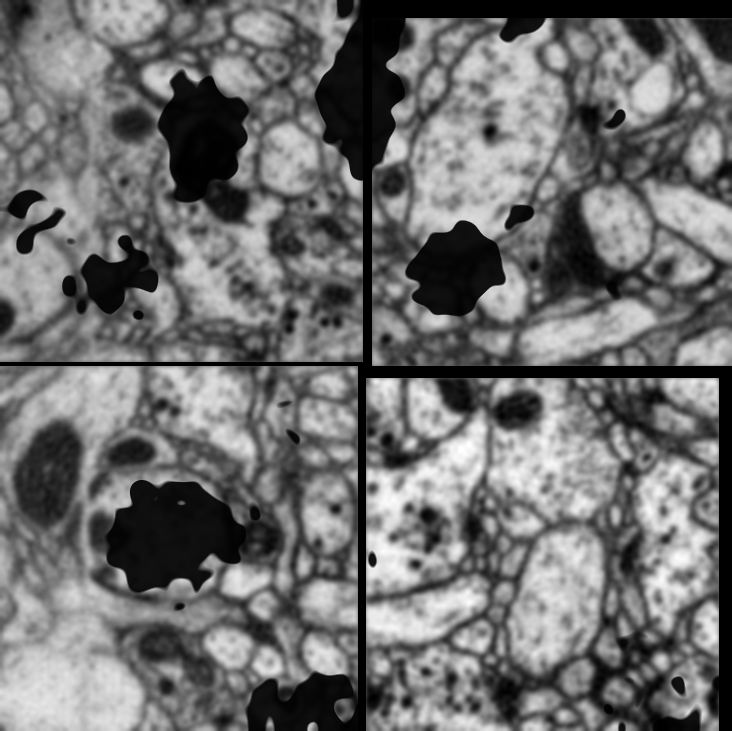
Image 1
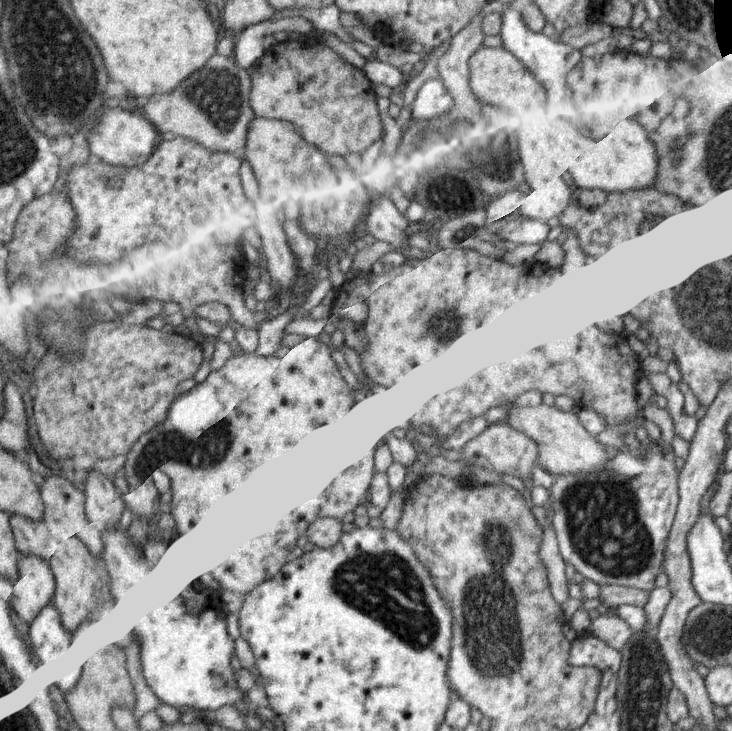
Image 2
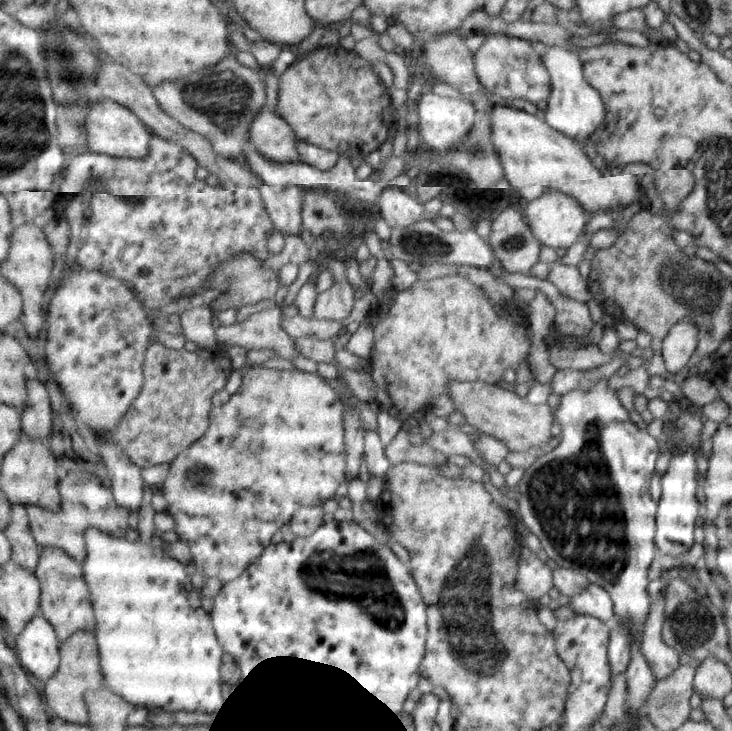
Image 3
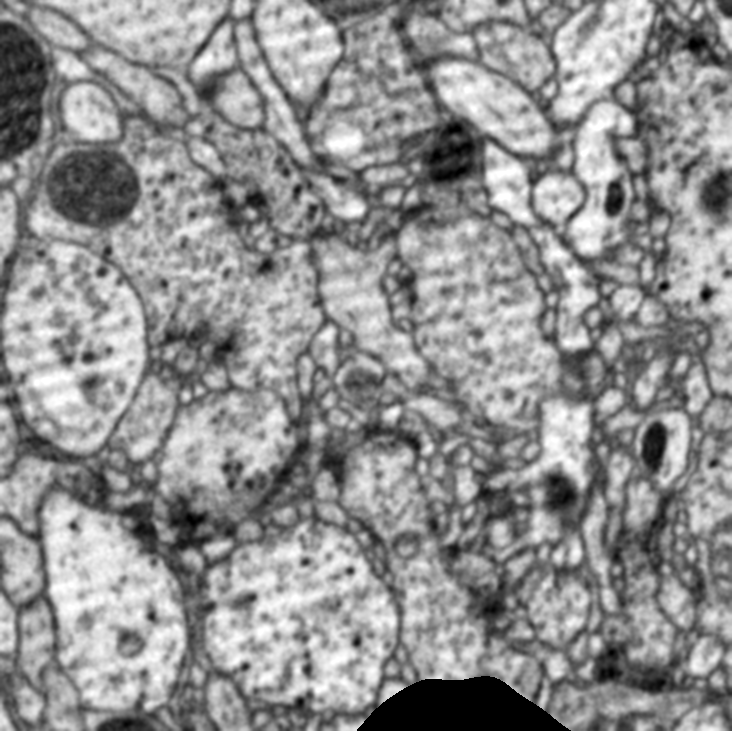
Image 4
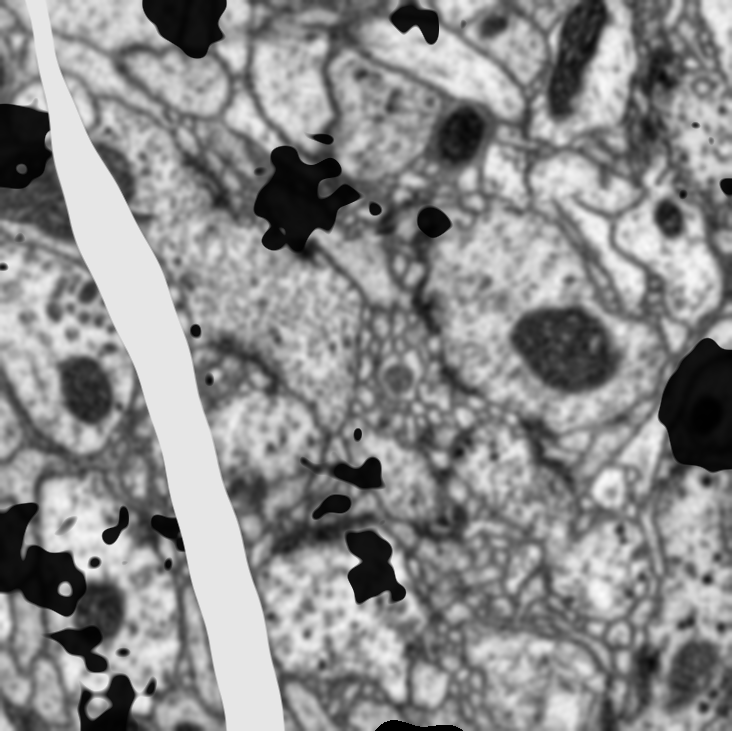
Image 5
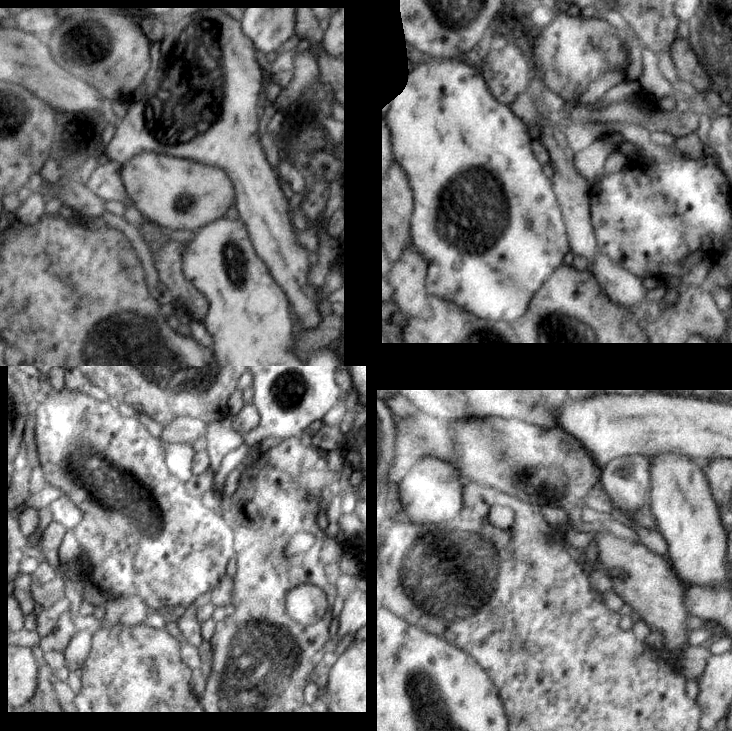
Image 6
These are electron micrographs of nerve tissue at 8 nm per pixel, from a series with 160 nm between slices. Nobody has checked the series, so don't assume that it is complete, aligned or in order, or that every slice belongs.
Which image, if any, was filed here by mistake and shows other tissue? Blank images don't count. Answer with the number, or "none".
1

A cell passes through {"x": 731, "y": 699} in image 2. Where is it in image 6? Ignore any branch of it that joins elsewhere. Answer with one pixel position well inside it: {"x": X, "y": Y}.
{"x": 356, "y": 613}

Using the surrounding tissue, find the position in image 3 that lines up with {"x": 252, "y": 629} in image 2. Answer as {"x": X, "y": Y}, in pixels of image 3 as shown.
{"x": 235, "y": 627}

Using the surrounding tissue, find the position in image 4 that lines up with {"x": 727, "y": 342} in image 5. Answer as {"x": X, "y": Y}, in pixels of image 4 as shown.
{"x": 665, "y": 354}

